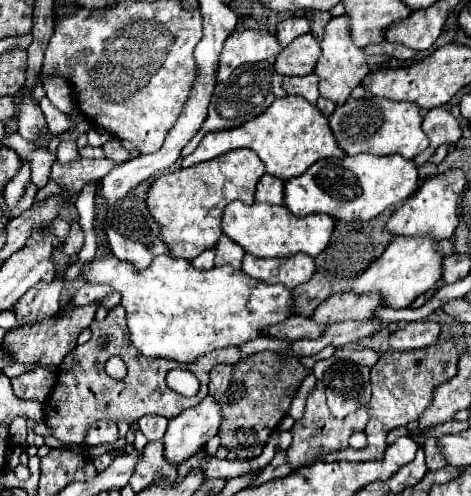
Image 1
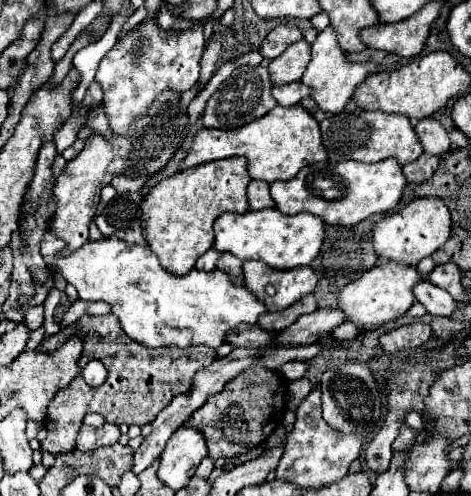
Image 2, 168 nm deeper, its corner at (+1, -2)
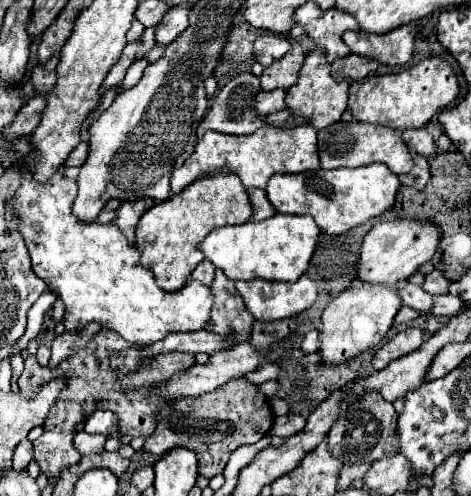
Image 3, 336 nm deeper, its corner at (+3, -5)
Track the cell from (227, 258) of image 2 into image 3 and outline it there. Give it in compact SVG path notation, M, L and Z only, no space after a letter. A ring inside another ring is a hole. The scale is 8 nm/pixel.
M216 270L216 278L210 288L216 298L216 306L212 306L212 314L204 330L220 336L230 336L236 342L250 340L252 324L256 318L248 314L241 296L234 288L234 280L226 278L222 270Z

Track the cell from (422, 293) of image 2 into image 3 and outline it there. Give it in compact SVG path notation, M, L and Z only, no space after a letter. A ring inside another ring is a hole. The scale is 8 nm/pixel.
M404 284L398 288L398 296L402 300L404 306L410 306L418 312L430 312L432 308L432 296L428 292L424 292L420 286L414 286L414 284Z

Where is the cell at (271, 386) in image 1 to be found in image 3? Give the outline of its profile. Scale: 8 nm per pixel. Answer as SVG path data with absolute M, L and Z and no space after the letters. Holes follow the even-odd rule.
M236 378L214 392L202 396L188 396L166 402L156 414L156 430L144 440L142 450L164 456L174 448L194 450L198 456L198 474L214 478L222 474L230 454L246 444L256 444L264 438L274 424L274 414L268 398L264 398L254 384Z

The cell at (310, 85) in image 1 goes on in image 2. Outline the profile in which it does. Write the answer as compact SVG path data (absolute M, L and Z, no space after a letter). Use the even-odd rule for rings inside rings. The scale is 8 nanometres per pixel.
M294 81L290 85L274 85L272 93L274 99L284 107L290 107L294 103L300 103L304 97L310 97L310 89L300 81Z

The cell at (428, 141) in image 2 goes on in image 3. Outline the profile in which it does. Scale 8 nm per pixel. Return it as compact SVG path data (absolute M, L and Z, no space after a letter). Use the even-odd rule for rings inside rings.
M418 128L418 130L404 130L402 132L402 140L404 140L404 144L410 148L410 150L414 150L416 154L420 154L420 156L432 156L432 154L436 154L436 148L434 148L434 140L432 140L432 136L424 130L424 128Z

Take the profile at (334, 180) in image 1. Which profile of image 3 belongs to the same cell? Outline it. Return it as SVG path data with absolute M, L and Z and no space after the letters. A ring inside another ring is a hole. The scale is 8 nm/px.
M384 164L362 168L336 168L300 174L274 174L268 180L266 196L270 204L284 214L310 214L326 234L344 234L350 228L380 216L394 206L400 180Z

